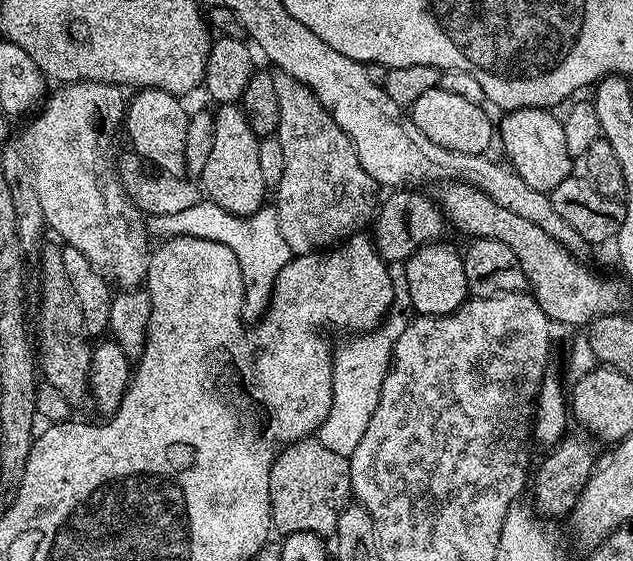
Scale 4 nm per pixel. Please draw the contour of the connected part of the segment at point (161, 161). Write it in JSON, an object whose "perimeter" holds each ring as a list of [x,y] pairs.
{"perimeter":[[[141,89],[133,94],[132,101],[130,97],[122,117],[122,122],[124,121],[125,127],[128,128],[128,141],[133,149],[131,152],[140,159],[149,157],[157,165],[157,170],[183,174],[190,116],[189,110],[184,110],[184,105],[180,102],[183,100],[177,94],[167,93],[161,89]]]}

